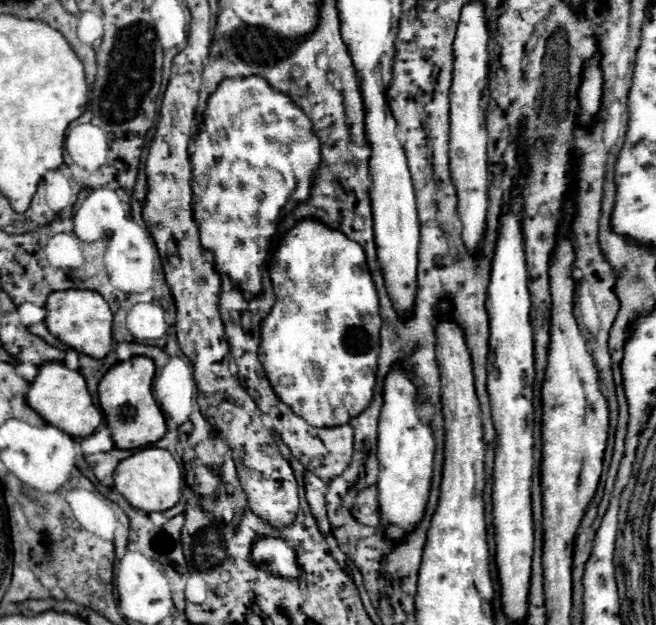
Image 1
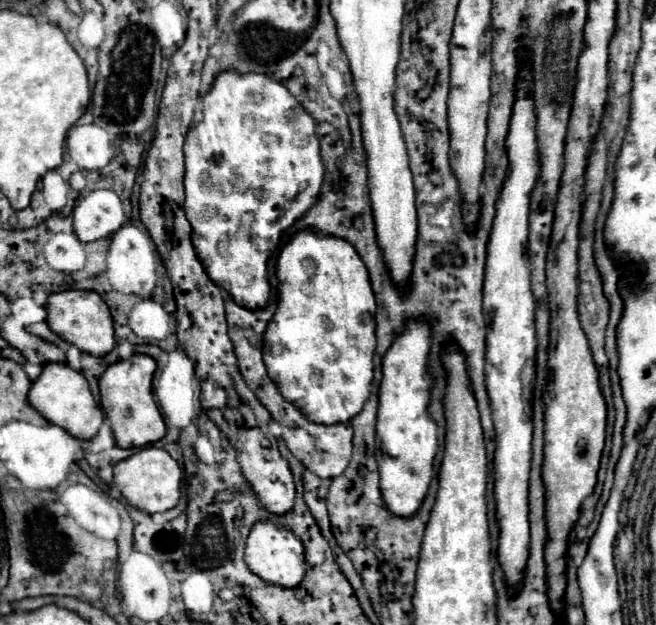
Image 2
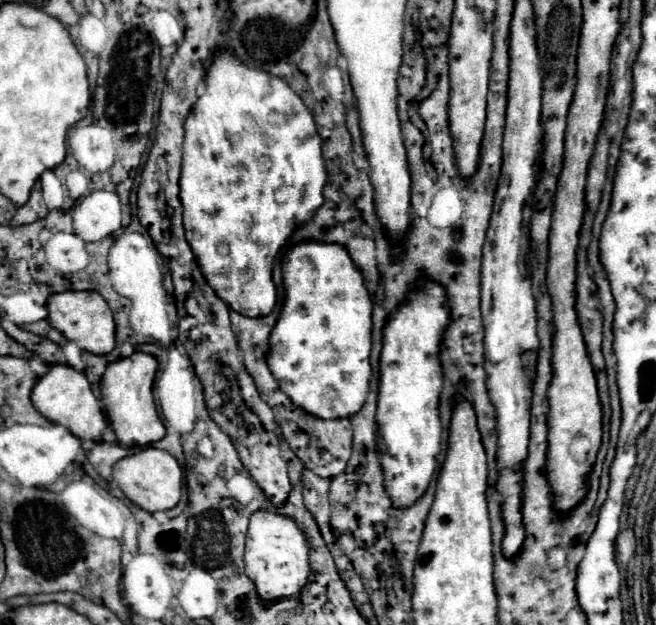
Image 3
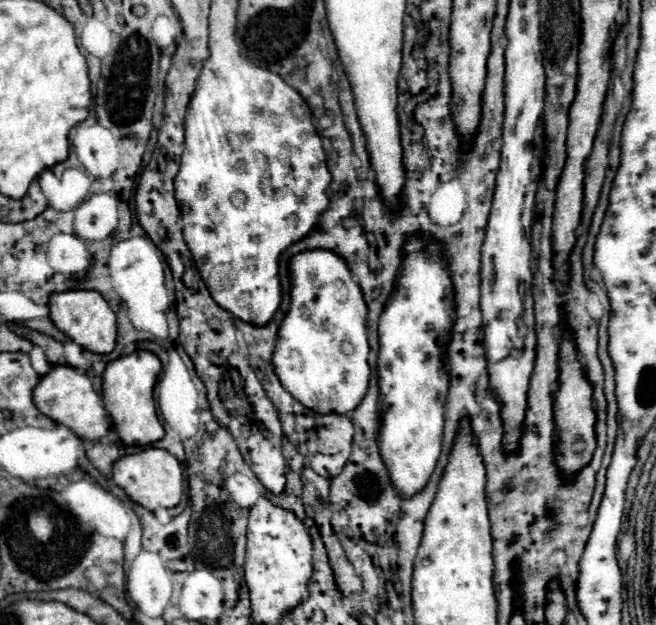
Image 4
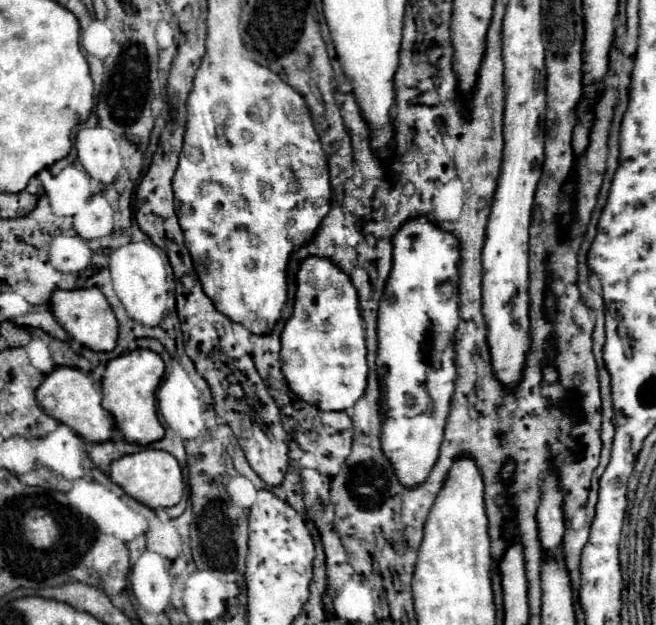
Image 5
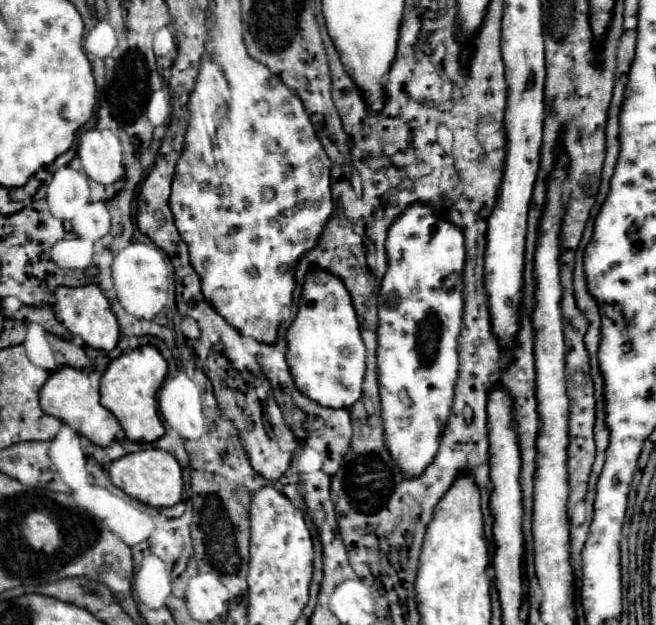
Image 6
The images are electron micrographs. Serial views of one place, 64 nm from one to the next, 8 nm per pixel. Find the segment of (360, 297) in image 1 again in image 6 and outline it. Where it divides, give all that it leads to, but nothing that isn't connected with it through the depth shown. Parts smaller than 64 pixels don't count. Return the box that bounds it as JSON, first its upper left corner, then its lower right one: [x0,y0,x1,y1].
[286,270,366,408]

